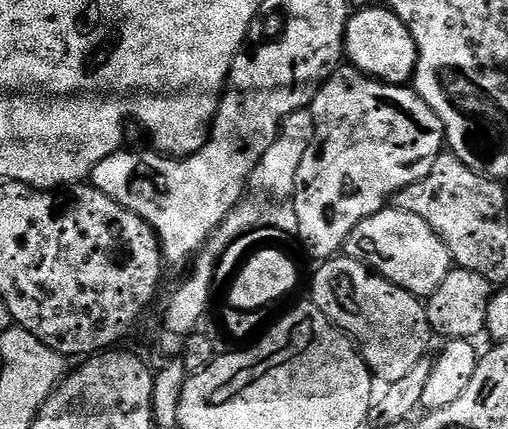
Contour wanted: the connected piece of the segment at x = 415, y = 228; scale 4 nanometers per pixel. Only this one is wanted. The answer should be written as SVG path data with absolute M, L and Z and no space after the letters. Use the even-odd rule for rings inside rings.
M386 207L370 215L370 219L362 219L362 223L350 231L342 253L421 299L438 291L438 283L442 283L454 267L446 243L438 239L430 223L426 223L426 219L418 219L418 215L410 215L410 211L395 207Z

